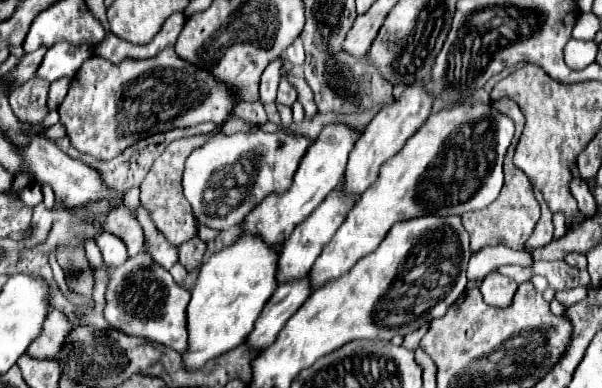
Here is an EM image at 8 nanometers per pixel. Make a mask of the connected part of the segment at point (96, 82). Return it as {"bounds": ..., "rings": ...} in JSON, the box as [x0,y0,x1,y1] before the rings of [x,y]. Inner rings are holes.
{"bounds":[60,45,238,161],"rings":[[[168,45],[156,57],[150,59],[124,59],[114,65],[108,59],[92,55],[84,61],[78,73],[72,79],[70,91],[60,105],[60,123],[66,127],[66,135],[80,153],[88,153],[100,161],[110,161],[120,155],[126,147],[134,145],[138,139],[146,139],[150,135],[170,131],[176,127],[192,127],[202,121],[214,121],[222,125],[222,121],[234,113],[238,105],[238,97],[224,81],[216,79],[210,71],[196,67],[194,63],[180,59],[174,51],[174,45]]]}

